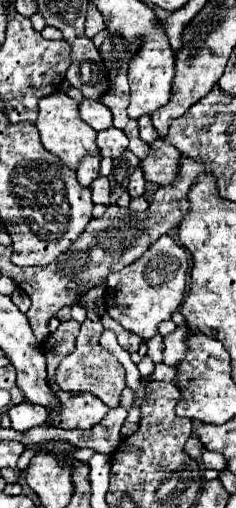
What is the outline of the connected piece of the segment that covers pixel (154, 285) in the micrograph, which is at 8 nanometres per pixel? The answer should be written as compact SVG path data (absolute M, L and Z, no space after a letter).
M160 236L134 264L114 272L106 280L104 308L126 330L150 340L158 334L158 324L170 320L180 308L186 292L188 252L172 236Z

